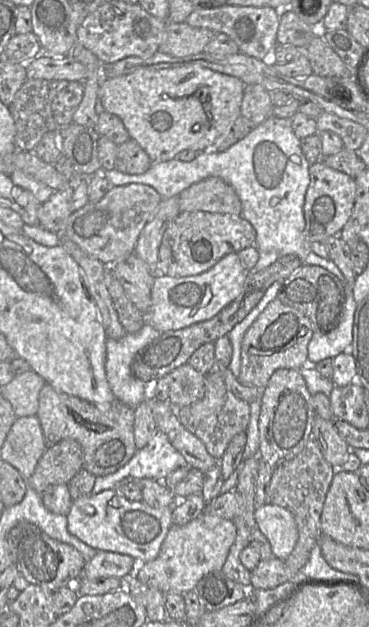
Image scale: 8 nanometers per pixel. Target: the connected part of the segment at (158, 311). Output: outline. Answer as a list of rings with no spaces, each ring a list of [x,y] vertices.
[[[230,253],[212,268],[197,275],[157,276],[151,290],[151,306],[142,313],[143,323],[163,333],[211,319],[240,295],[248,274],[249,270],[243,267],[237,253]]]

